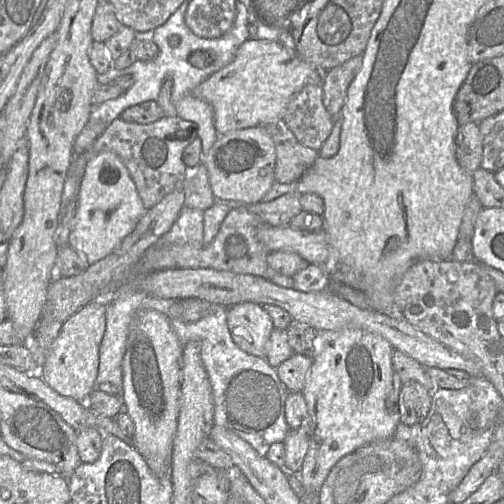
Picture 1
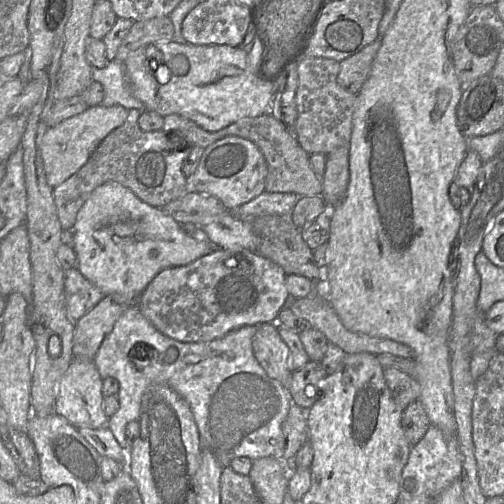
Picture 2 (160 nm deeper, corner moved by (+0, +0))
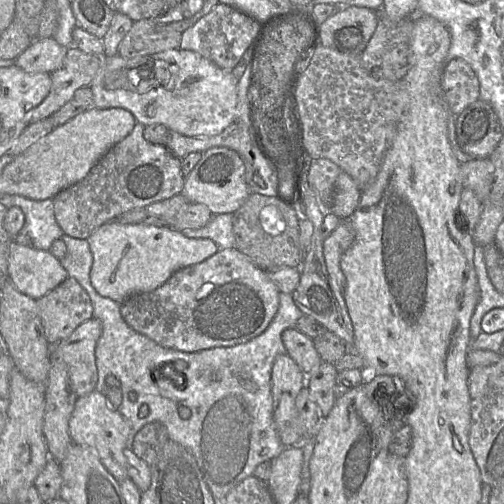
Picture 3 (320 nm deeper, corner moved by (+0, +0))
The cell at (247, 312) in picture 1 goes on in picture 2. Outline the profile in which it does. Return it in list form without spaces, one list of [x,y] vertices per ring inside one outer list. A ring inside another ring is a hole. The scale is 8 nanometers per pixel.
[[[277,323],[258,325],[252,340],[253,353],[269,377],[285,386],[291,376],[289,349],[279,334]]]

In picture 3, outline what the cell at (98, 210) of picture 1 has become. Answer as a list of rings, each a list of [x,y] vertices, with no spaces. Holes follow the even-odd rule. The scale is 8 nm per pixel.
[[[116,220],[98,227],[87,239],[93,256],[90,281],[96,292],[118,303],[133,294],[151,292],[163,285],[179,269],[199,264],[220,249],[210,239],[190,239],[182,232],[165,226],[122,224]]]

